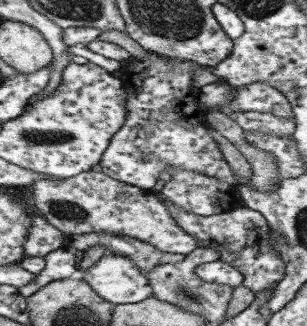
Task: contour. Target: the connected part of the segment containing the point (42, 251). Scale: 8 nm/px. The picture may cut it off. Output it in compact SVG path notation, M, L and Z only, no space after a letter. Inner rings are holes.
M28 209L31 217L31 228L27 232L27 241L24 243L24 257L45 257L56 249L71 243L69 235L50 225L37 211Z

